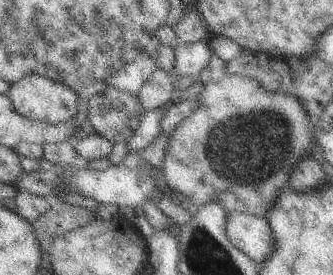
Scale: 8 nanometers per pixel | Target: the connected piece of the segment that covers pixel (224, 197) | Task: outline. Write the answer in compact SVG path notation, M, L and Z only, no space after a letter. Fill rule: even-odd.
M211 47L211 51L213 51L213 55L211 55L209 65L197 76L198 83L201 83L203 86L203 95L201 95L201 103L199 103L201 107L195 113L188 115L187 119L179 123L174 132L170 134L169 147L162 163L162 173L167 180L167 186L172 189L172 197L190 206L193 210L205 205L205 203L209 203L209 201L215 201L228 213L231 213L231 211L241 211L255 216L265 216L267 211L271 211L273 203L277 201L281 189L289 185L288 181L293 167L297 167L297 163L301 161L303 154L312 153L314 125L311 123L305 107L301 105L301 101L297 101L297 97L287 95L287 93L279 93L279 91L277 93L267 93L257 79L247 79L243 75L227 75L227 71L225 71L226 61L216 54L213 47Z

